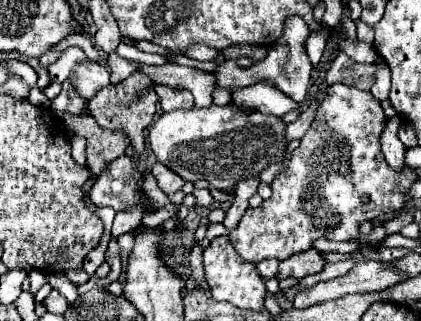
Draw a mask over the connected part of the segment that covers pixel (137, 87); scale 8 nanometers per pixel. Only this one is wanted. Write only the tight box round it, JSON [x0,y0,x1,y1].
[88,72,158,164]

